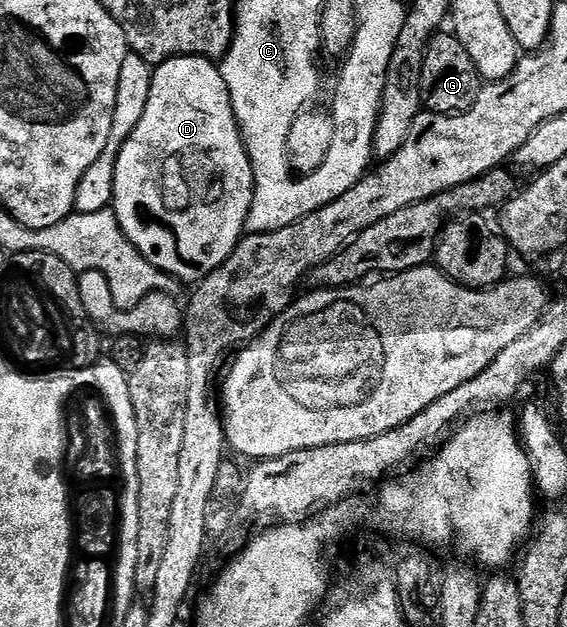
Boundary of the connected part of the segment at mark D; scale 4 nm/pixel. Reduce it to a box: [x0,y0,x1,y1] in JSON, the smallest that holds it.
[111,56,253,286]

